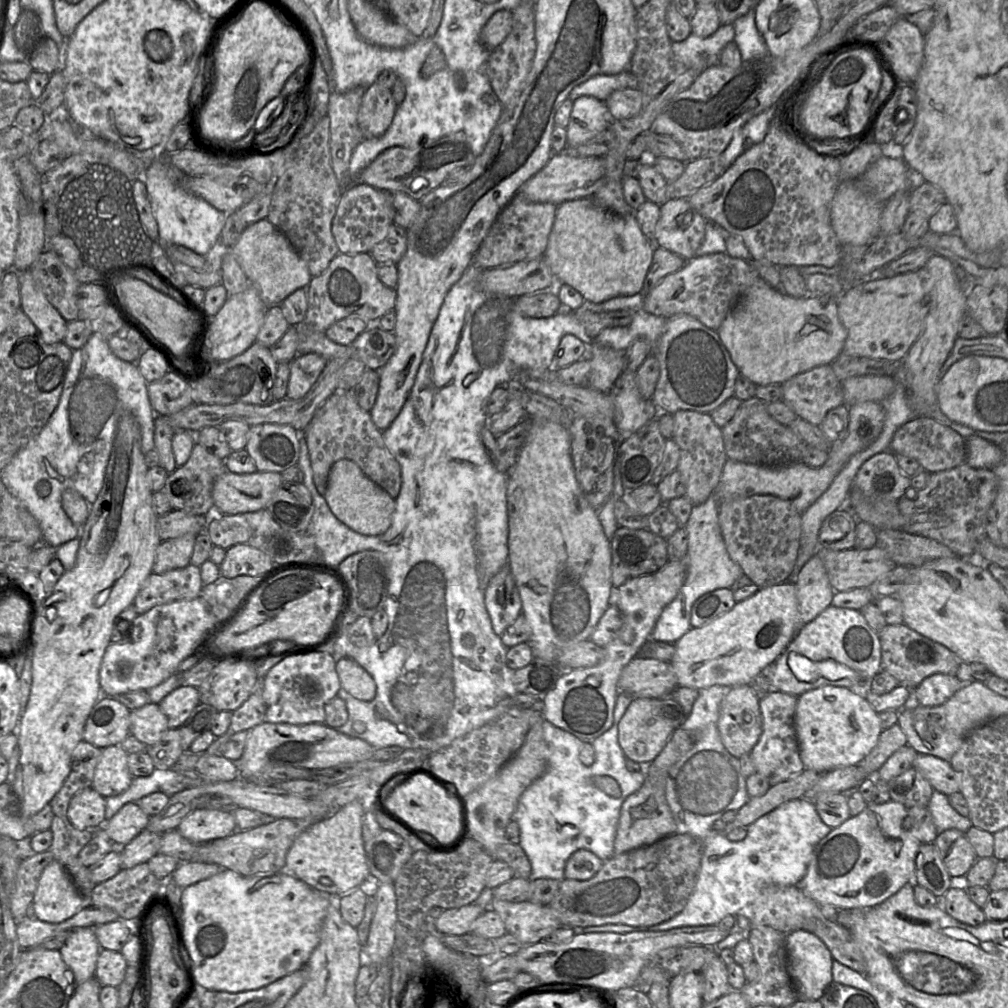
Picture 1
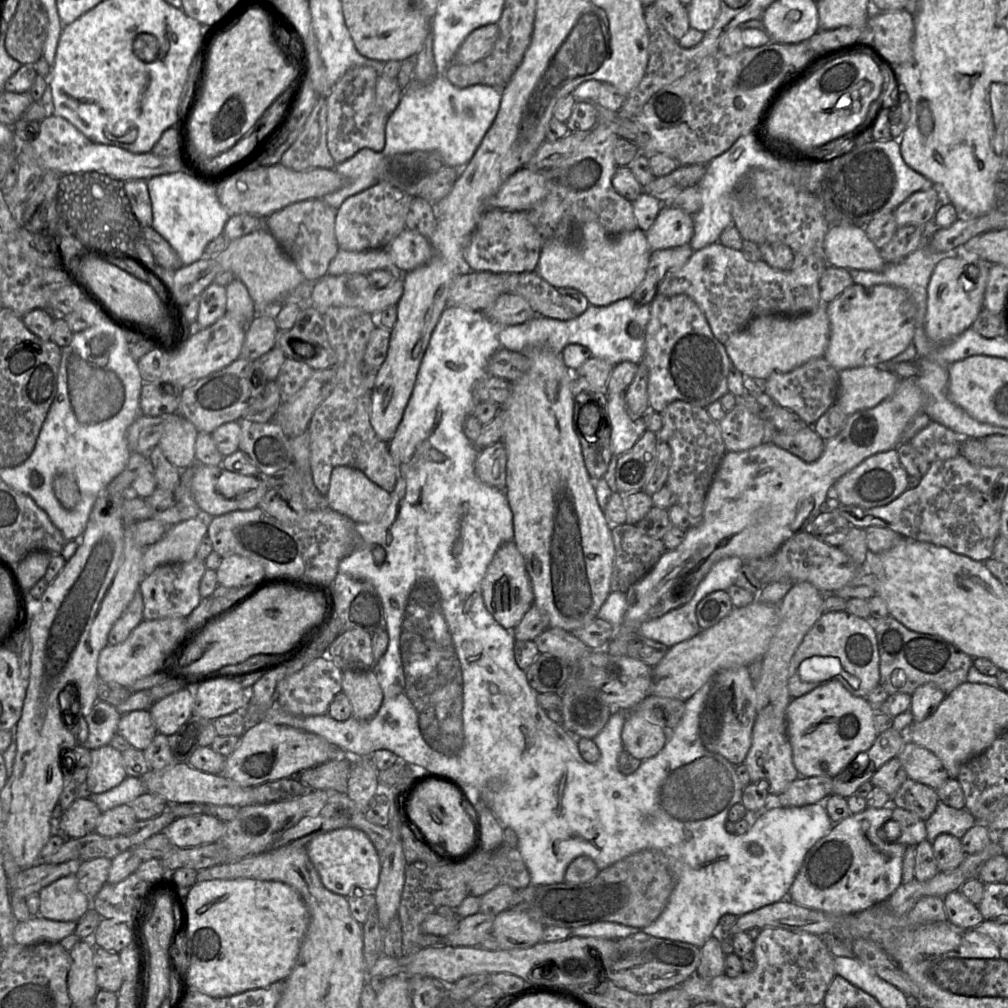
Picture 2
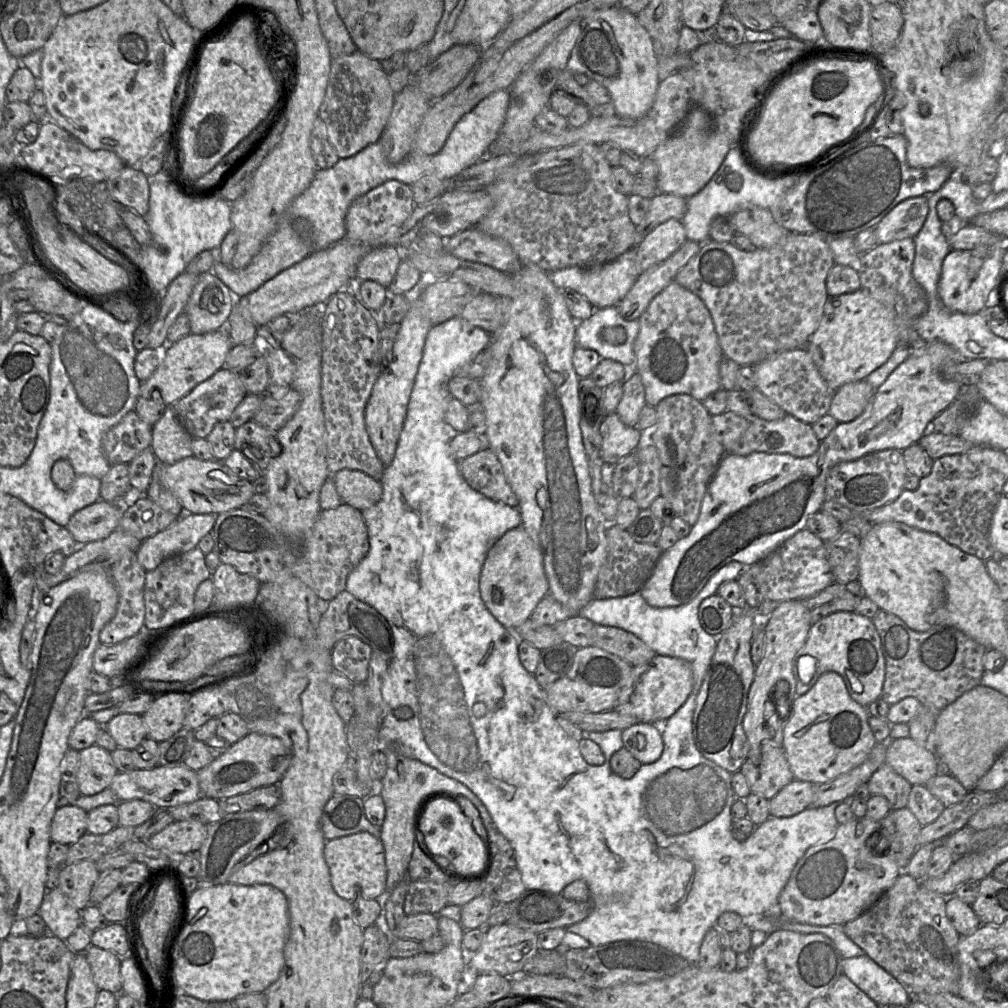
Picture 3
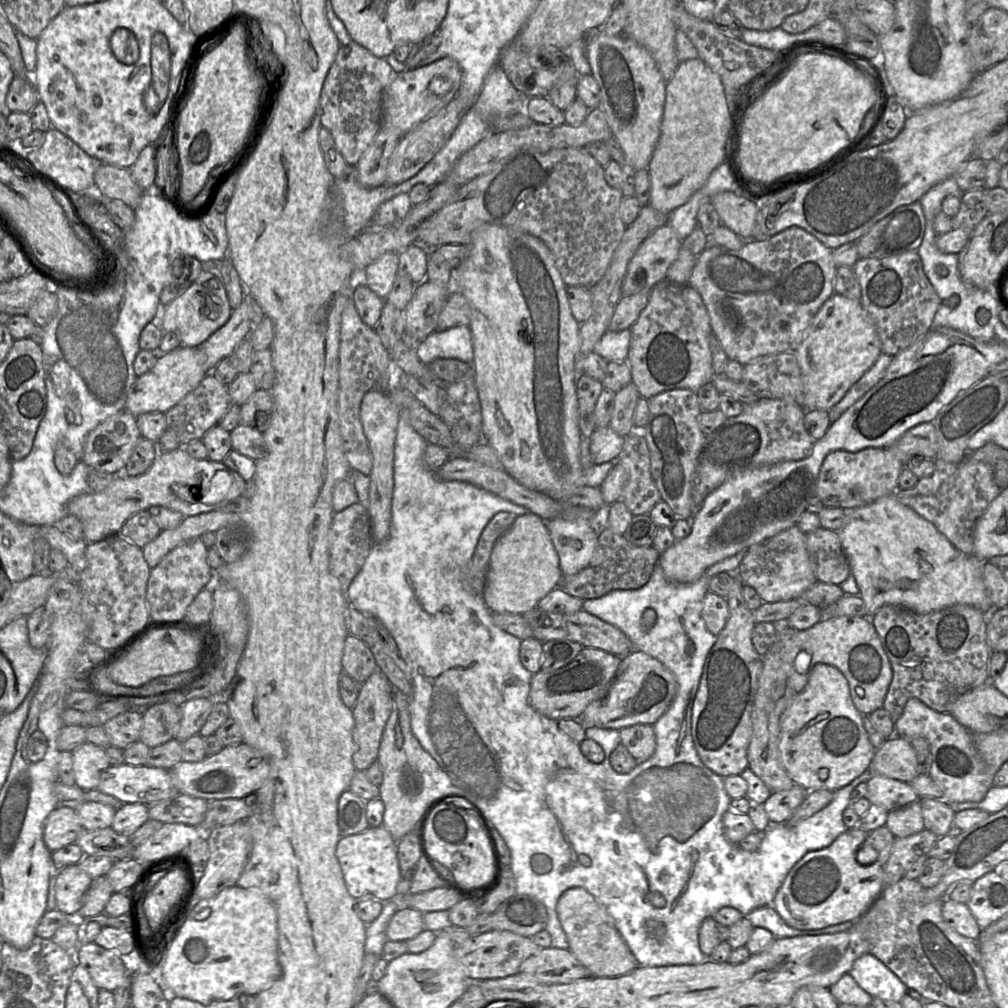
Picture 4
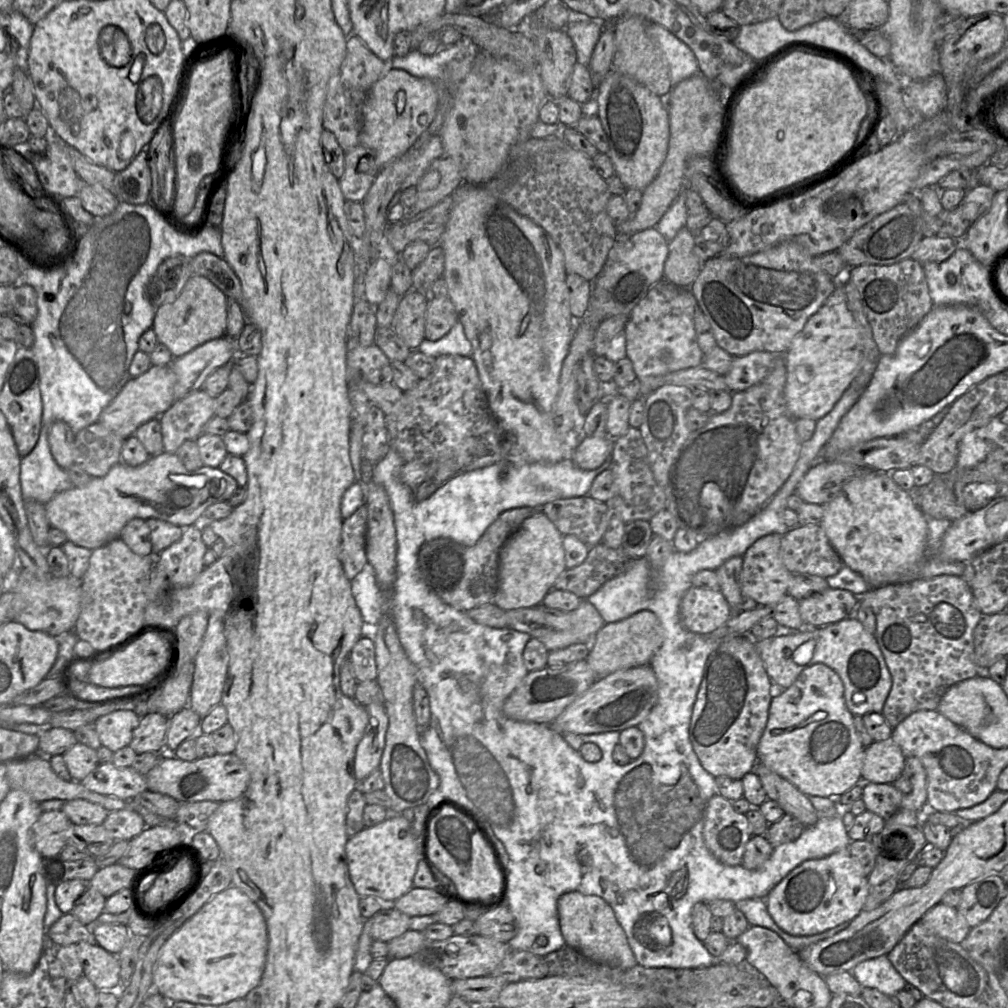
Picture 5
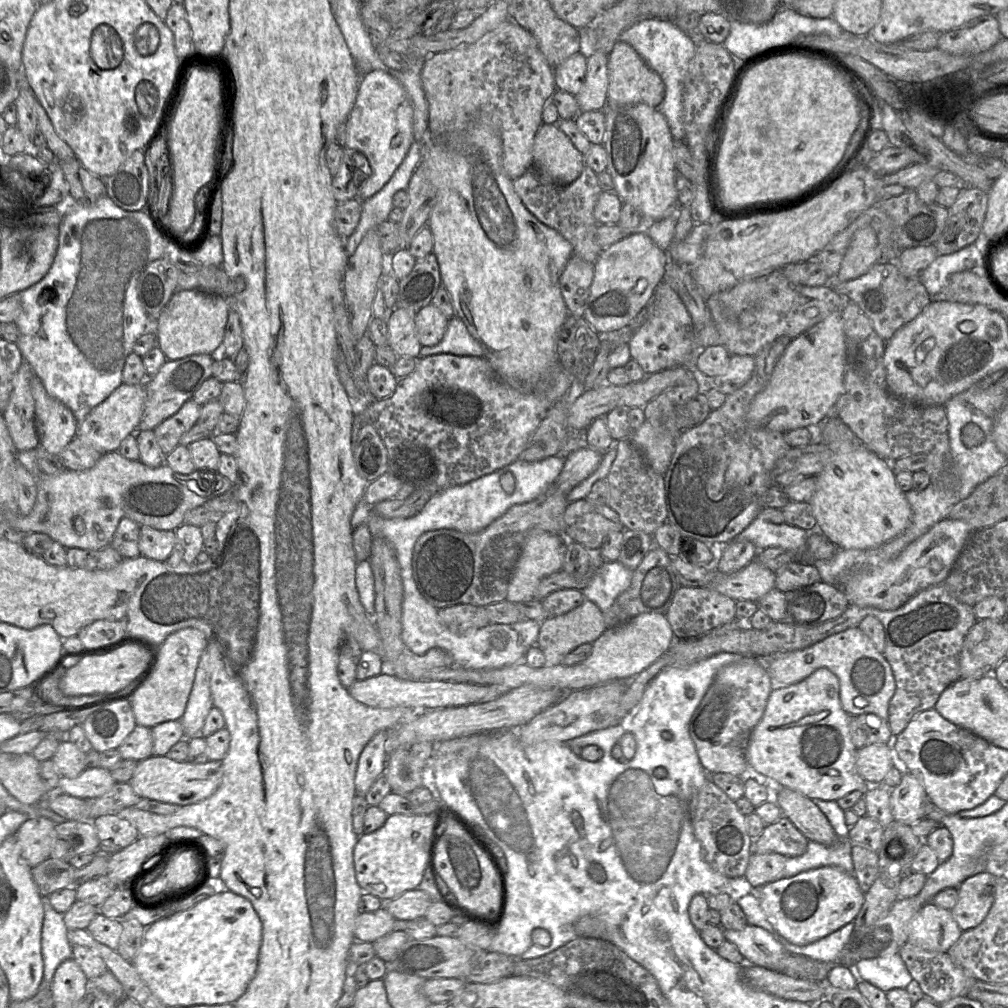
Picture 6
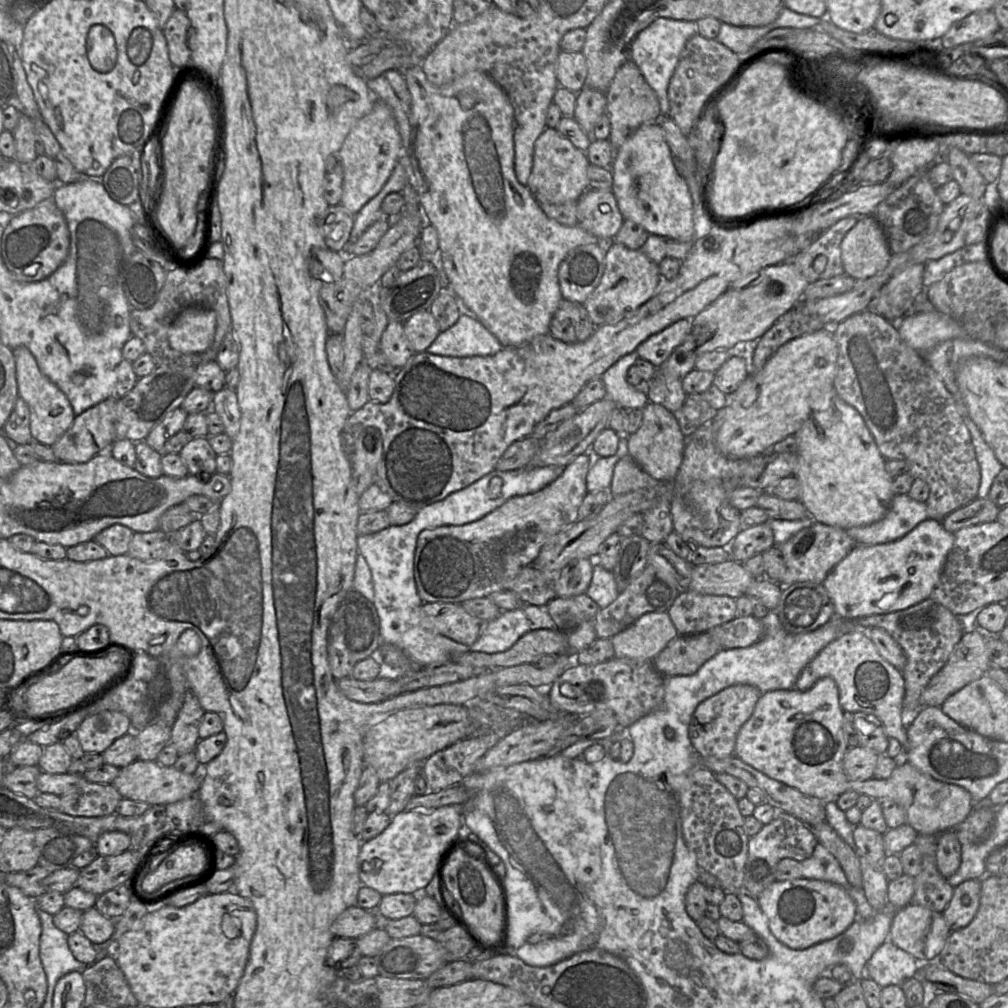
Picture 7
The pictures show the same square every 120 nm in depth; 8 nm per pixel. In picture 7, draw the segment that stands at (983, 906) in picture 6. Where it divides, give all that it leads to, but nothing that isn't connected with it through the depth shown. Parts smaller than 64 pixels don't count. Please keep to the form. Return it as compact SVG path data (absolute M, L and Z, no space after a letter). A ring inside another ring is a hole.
M967 880L954 887L951 901L942 912L942 915L951 931L966 927L975 917L981 898L981 880Z

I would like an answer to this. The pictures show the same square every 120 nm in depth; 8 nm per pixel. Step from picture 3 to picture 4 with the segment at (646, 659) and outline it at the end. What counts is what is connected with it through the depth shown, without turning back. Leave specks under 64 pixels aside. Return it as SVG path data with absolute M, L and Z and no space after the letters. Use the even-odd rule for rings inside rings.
M583 609L572 614L561 614L568 631L568 639L584 647L601 649L618 657L634 650L629 638L616 626Z

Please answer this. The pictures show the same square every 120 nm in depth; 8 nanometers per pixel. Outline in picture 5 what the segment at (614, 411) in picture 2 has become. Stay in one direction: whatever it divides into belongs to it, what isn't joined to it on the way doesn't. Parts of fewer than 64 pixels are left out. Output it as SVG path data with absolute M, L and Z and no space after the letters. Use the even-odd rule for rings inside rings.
M607 435L601 437L587 436L573 453L575 465L584 470L594 470L611 456L613 439Z

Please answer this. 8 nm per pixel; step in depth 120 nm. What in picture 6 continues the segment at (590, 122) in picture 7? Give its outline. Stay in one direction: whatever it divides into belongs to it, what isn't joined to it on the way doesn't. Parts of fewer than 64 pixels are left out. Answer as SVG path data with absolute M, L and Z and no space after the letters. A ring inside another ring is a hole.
M594 51L587 57L587 72L581 91L575 96L580 112L601 111L607 105L608 54Z

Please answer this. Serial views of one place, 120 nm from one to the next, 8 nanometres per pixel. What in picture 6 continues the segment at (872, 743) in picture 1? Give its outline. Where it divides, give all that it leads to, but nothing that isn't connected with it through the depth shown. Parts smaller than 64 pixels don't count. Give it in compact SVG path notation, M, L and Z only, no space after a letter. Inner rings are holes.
M819 668L804 680L789 686L774 684L764 714L750 736L747 748L750 771L777 787L789 788L812 800L837 801L856 790L865 793L870 785L856 770L858 749L850 735L850 715L841 706L839 686L838 678L827 668Z

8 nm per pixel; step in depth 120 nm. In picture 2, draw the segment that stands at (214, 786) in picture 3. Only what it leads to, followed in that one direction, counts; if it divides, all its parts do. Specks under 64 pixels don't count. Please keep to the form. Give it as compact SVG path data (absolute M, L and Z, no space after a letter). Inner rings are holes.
M260 721L247 727L235 751L226 758L221 774L244 787L255 787L281 778L294 777L303 770L336 760L343 755L345 754L337 745L320 735Z

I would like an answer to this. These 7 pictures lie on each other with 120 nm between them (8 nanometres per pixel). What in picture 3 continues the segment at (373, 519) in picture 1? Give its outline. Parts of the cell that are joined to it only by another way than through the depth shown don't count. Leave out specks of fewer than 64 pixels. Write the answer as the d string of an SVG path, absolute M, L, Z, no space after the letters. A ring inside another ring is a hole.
M359 470L338 471L334 484L342 502L360 511L375 505L383 495L381 482Z

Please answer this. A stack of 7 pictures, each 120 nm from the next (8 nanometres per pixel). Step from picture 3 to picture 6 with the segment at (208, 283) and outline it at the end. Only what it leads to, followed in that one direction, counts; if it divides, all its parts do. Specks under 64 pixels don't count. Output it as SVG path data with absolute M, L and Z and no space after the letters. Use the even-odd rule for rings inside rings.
M200 290L176 291L157 317L157 345L167 360L196 354L220 355L231 303L221 295Z

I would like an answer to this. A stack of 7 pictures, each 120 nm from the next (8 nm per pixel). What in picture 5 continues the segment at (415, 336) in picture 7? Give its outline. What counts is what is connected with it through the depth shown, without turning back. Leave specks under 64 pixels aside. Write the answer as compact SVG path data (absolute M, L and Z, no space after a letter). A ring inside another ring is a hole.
M448 296L430 298L426 310L425 339L436 341L458 322L457 311Z

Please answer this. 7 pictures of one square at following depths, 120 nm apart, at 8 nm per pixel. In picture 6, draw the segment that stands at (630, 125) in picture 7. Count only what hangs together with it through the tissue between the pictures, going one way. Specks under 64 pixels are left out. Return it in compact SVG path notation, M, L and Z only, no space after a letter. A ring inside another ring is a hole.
M618 40L608 57L609 87L607 104L631 105L643 103L653 108L660 107L665 96L665 85L661 77L646 64L632 46Z

